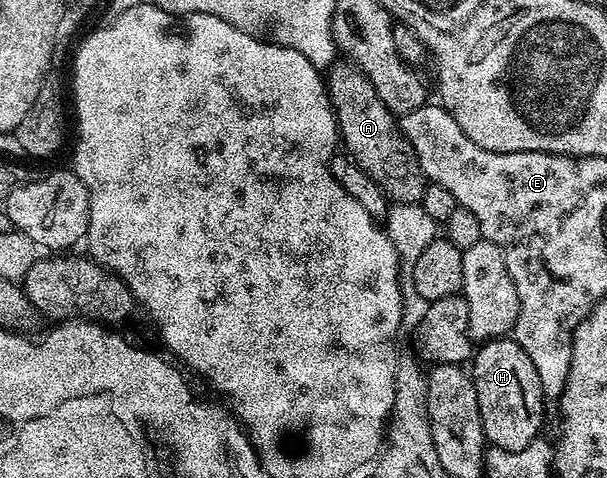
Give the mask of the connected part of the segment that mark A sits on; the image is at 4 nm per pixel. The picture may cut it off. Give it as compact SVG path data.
M349 62L335 63L326 74L327 96L338 119L341 143L345 153L383 191L394 204L417 204L428 183L414 156L414 148L403 136L393 112L381 102L375 87L358 68Z

